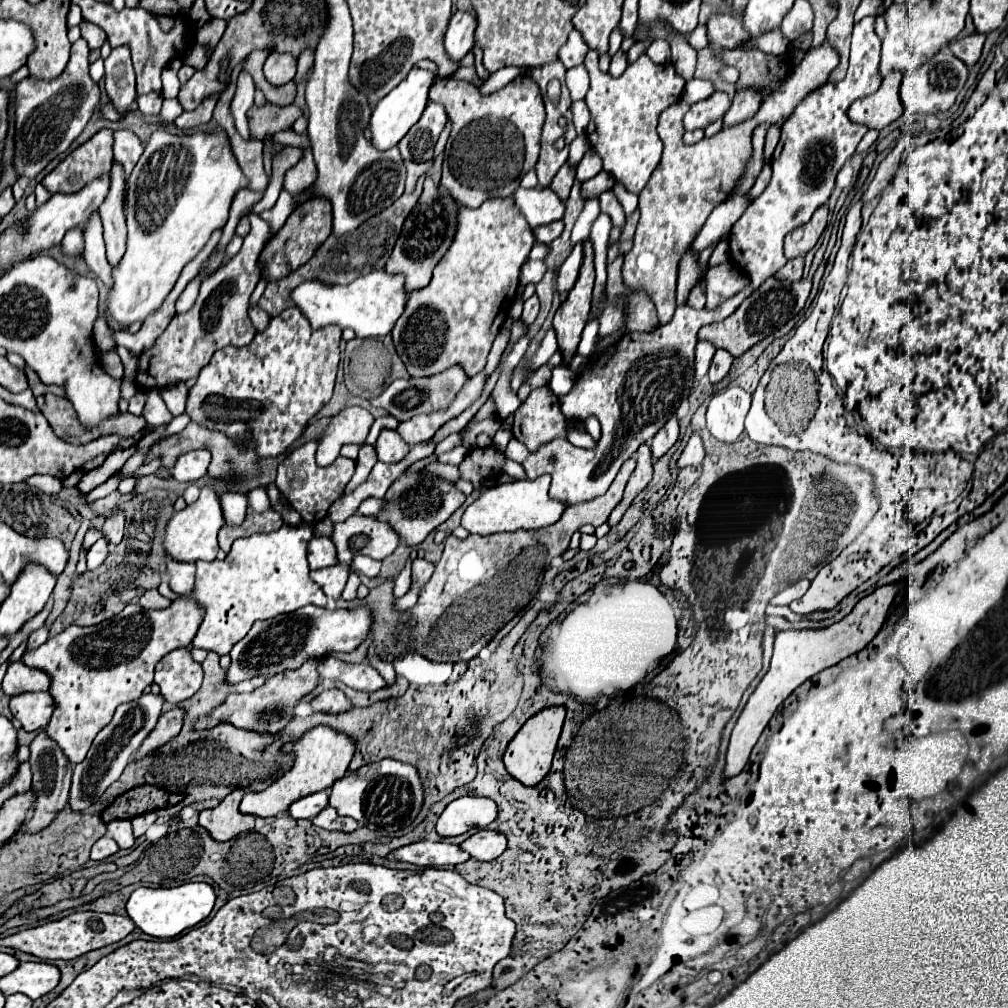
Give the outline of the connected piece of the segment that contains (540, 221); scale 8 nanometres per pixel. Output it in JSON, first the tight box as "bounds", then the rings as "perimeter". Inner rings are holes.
{"bounds":[512,187,564,229],"perimeter":[[[518,187],[512,195],[516,209],[526,217],[528,225],[534,229],[538,225],[546,225],[562,219],[564,203],[550,189],[522,189]]]}

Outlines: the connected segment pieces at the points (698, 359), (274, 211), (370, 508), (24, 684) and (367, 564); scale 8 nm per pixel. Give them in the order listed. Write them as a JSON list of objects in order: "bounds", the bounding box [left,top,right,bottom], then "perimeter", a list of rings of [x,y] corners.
[{"bounds":[694,341,716,381],"perimeter":[[[698,341],[694,360],[694,378],[696,381],[700,381],[708,373],[708,367],[710,367],[710,361],[714,357],[714,351],[716,351],[716,348],[710,342]]]},{"bounds":[259,189,297,235],"perimeter":[[[282,189],[274,207],[259,214],[270,225],[272,235],[282,228],[289,215],[295,209],[297,202],[297,196],[293,196]]]},{"bounds":[358,497,384,515],"perimeter":[[[370,497],[366,501],[362,501],[362,505],[358,507],[358,513],[362,515],[376,515],[380,505],[384,505],[384,499],[376,499],[376,497]]]},{"bounds":[2,661,52,695],"perimeter":[[[16,661],[8,667],[2,689],[8,695],[20,695],[24,691],[48,691],[48,685],[52,683],[52,677],[44,673],[42,669],[30,669],[22,661]]]},{"bounds":[352,555,382,577],"perimeter":[[[364,555],[352,559],[352,567],[354,567],[356,571],[364,573],[366,577],[376,577],[378,571],[380,571],[380,565],[382,565],[380,561],[376,561],[376,559],[372,559],[372,557],[364,557]]]}]

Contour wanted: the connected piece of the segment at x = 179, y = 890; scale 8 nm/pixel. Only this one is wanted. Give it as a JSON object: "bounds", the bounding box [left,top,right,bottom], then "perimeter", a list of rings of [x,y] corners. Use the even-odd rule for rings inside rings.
{"bounds":[126,881,216,939],"perimeter":[[[194,881],[178,887],[138,887],[130,895],[126,911],[128,917],[136,923],[136,927],[140,927],[144,933],[156,939],[172,939],[182,931],[202,923],[210,915],[214,903],[216,903],[214,887],[202,881]]]}

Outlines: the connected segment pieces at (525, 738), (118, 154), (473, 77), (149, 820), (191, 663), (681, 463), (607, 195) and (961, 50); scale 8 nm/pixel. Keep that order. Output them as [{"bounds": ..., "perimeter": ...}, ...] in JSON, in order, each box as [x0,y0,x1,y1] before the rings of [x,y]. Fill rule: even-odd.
[{"bounds":[504,705,566,785],"perimeter":[[[552,705],[548,709],[542,709],[540,713],[532,715],[516,733],[516,737],[508,743],[506,753],[504,753],[504,765],[508,769],[508,773],[518,779],[524,785],[536,785],[544,779],[544,775],[550,771],[552,765],[552,757],[556,751],[556,743],[560,739],[562,733],[562,725],[564,725],[564,717],[566,717],[566,709],[564,705]]]},{"bounds":[114,129,144,171],"perimeter":[[[128,129],[114,131],[114,159],[118,163],[122,163],[126,171],[130,171],[136,165],[136,161],[142,153],[144,153],[144,145],[132,131],[128,131]]]},{"bounds":[449,67,478,85],"perimeter":[[[460,67],[456,73],[452,73],[449,78],[470,81],[470,83],[478,85],[478,76],[473,67]]]},{"bounds":[132,811,156,837],"perimeter":[[[148,811],[148,813],[142,813],[142,815],[136,815],[132,819],[132,827],[134,827],[134,835],[140,837],[146,833],[146,829],[156,821],[156,813],[154,811]]]},{"bounds":[154,647,202,703],"perimeter":[[[186,647],[182,649],[176,649],[168,655],[164,655],[160,659],[160,663],[156,665],[156,675],[154,675],[154,681],[160,685],[160,693],[164,695],[164,699],[168,703],[182,703],[186,699],[190,699],[198,689],[200,689],[200,683],[202,683],[202,665],[196,663],[190,655],[190,651]]]},{"bounds":[676,435,704,469],"perimeter":[[[692,435],[688,439],[688,445],[684,447],[682,455],[678,457],[676,461],[676,467],[682,469],[682,467],[688,467],[688,465],[700,465],[704,459],[704,445],[702,445],[702,439],[698,435]]]},{"bounds":[598,191,624,227],"perimeter":[[[604,191],[598,199],[600,199],[600,209],[612,217],[614,225],[624,227],[624,225],[622,225],[622,223],[624,223],[624,211],[622,211],[622,205],[618,203],[614,191]]]},{"bounds":[950,33,986,67],"perimeter":[[[974,33],[974,35],[970,35],[970,37],[964,37],[964,39],[954,41],[954,43],[950,45],[950,51],[952,51],[960,61],[964,61],[968,67],[972,67],[972,65],[980,59],[984,39],[986,39],[984,33]]]}]

